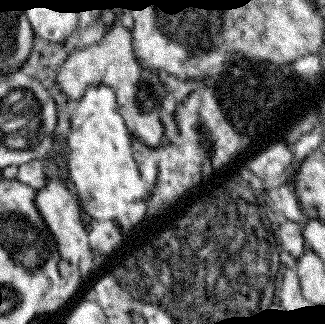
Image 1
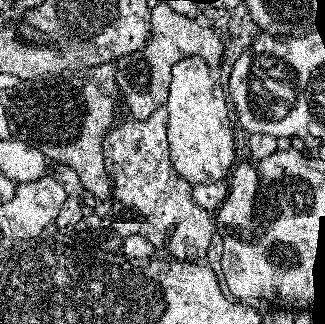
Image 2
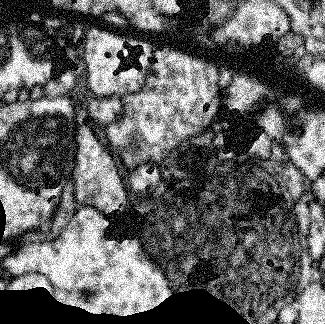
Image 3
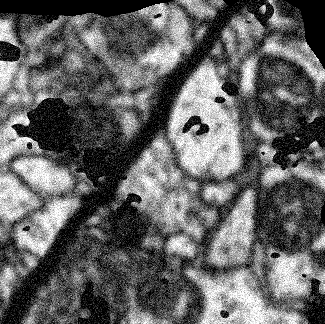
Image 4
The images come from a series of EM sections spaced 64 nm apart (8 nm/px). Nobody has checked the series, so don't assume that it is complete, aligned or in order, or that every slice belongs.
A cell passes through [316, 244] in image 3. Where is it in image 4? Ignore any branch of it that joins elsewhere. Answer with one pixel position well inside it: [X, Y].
[7, 277]

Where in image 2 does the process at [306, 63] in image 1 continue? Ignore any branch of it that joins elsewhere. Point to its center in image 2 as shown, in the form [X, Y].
[5, 81]

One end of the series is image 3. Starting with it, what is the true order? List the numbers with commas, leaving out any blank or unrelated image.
3, 4, 2, 1

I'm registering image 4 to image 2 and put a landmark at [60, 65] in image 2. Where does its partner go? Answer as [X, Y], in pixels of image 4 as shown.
[102, 90]

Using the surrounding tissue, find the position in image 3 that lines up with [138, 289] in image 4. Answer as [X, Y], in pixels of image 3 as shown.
[188, 224]

